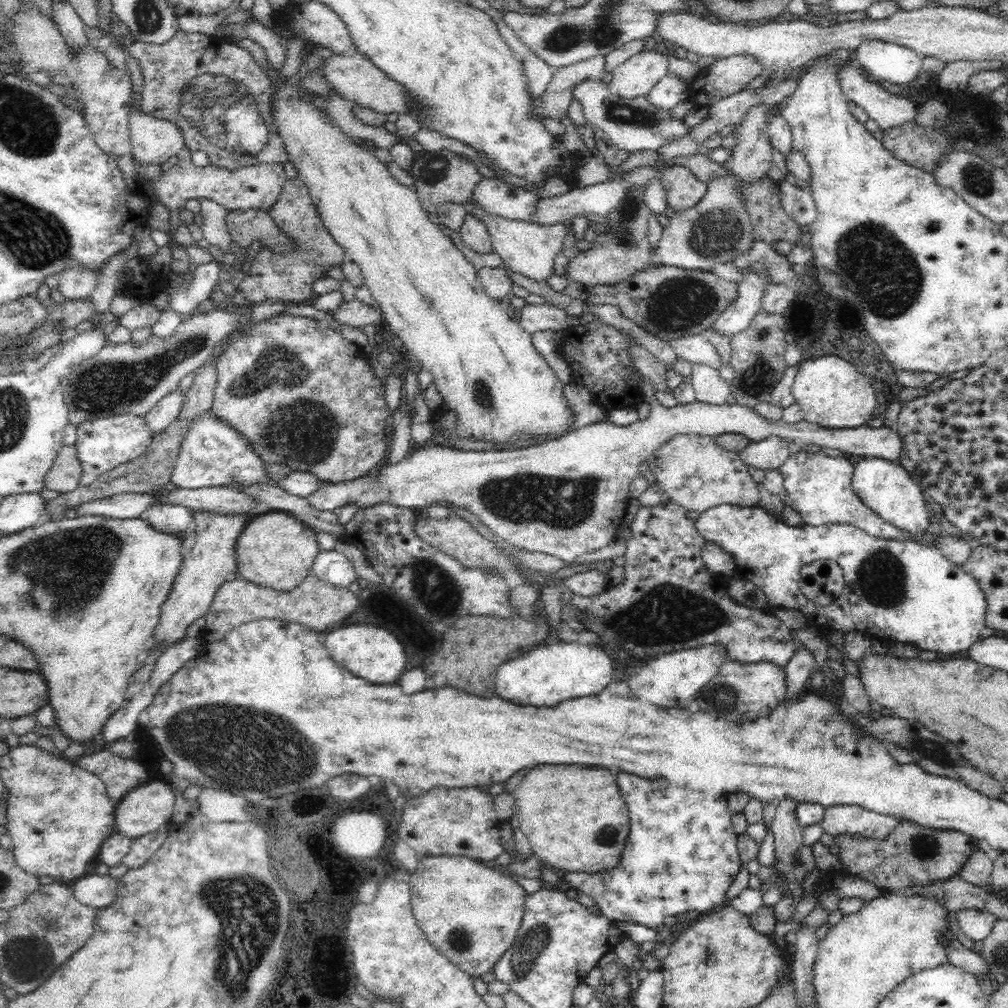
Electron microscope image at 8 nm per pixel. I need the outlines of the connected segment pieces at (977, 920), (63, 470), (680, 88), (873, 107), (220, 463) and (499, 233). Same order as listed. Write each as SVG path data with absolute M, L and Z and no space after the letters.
M960 910L954 913L954 924L958 924L960 933L969 937L972 943L984 942L996 924L990 912L980 910Z
M62 446L52 468L45 475L44 487L54 492L67 493L78 487L82 472L75 446Z
M669 73L654 85L646 99L648 99L648 103L652 104L652 107L669 111L687 98L689 92L687 92L686 83L688 82L682 82L678 76Z
M842 66L839 81L847 100L863 108L880 130L916 122L920 105L902 95L888 93L879 84L870 81L861 68Z
M207 413L192 422L178 460L174 465L170 484L176 488L198 489L206 487L236 487L251 483L272 485L271 480L264 474L264 462L254 455L249 443L237 434L228 424L223 424L212 414Z
M469 200L466 203L468 215L480 219L486 227L486 232L490 237L494 252L500 255L506 266L512 271L520 272L536 282L546 282L548 276L552 276L552 266L554 266L554 256L559 252L562 243L566 240L566 235L572 228L570 225L558 223L552 226L540 226L534 222L524 222L523 220L510 220L498 217L494 213L488 213L478 207L475 202Z

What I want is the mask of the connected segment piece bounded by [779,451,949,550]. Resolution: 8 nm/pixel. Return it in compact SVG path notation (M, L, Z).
M803 451L798 456L790 456L780 467L779 473L784 477L784 489L788 492L786 506L799 511L803 522L813 527L827 524L846 524L856 527L866 534L880 540L900 540L901 542L914 542L925 548L937 548L942 537L949 535L945 532L940 518L930 508L929 497L925 497L928 507L928 530L917 534L896 528L892 523L882 520L870 507L867 507L856 496L852 489L853 467L845 458L830 458L824 453L805 454Z

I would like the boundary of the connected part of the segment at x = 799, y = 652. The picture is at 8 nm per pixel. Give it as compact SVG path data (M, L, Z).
M798 645L785 666L786 682L788 684L787 698L796 698L798 692L804 688L806 680L810 678L810 674L815 670L817 670L817 664L811 650Z

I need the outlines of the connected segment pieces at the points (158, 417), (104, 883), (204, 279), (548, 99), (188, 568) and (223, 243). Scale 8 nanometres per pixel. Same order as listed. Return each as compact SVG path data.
M179 386L174 388L145 415L148 429L152 433L162 433L180 415L183 400L186 398L185 392Z
M92 871L74 882L74 895L80 903L96 910L108 907L117 896L117 880Z
M216 261L195 266L193 279L187 287L168 289L170 308L181 316L191 316L192 312L210 297L213 287L217 284L219 271Z
M594 56L584 62L558 69L542 96L537 101L534 100L533 114L537 114L542 120L549 116L560 121L562 116L567 115L567 108L573 98L572 90L576 88L577 84L587 79L602 78L604 70L603 56Z
M196 510L192 513L192 520L195 522L194 546L189 556L183 560L183 566L174 579L172 590L161 606L159 623L153 633L155 642L158 642L163 649L166 649L168 644L184 638L186 628L210 609L219 586L226 580L234 579L238 537L254 516L245 512L222 513Z
M200 199L200 204L202 206L202 217L204 217L201 226L203 237L221 251L222 257L224 253L232 254L233 251L230 246L232 239L228 234L228 229L226 229L226 223L224 223L227 211L222 205L208 199Z

